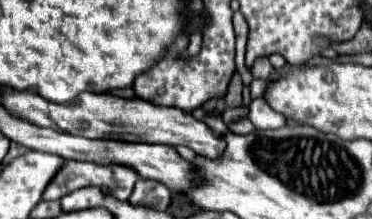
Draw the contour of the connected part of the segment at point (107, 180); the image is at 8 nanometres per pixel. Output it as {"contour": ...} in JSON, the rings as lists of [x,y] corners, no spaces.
{"contour":[[[70,160],[44,190],[44,200],[60,200],[62,196],[86,186],[96,186],[104,194],[110,194],[118,200],[128,200],[136,180],[138,174],[126,166],[98,166],[94,162]]]}

